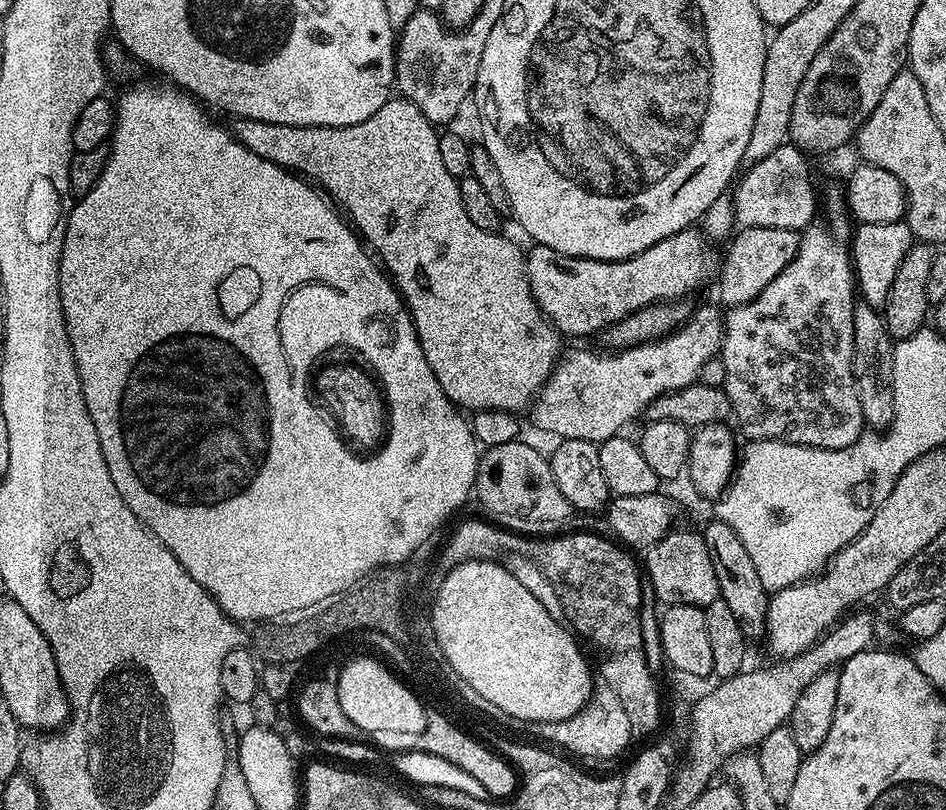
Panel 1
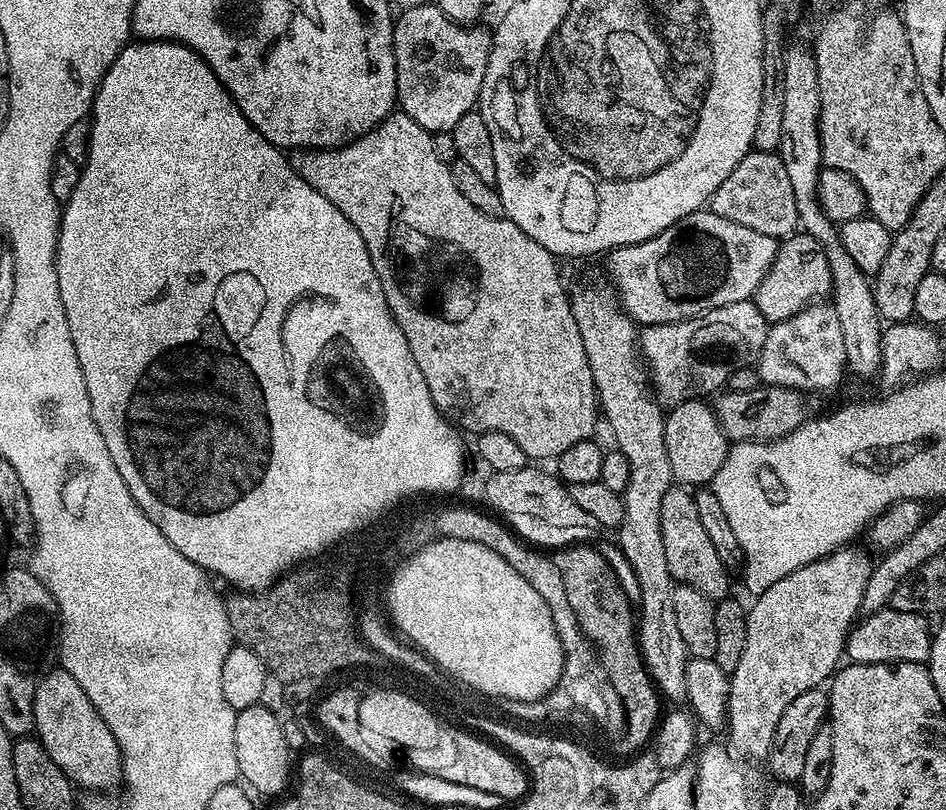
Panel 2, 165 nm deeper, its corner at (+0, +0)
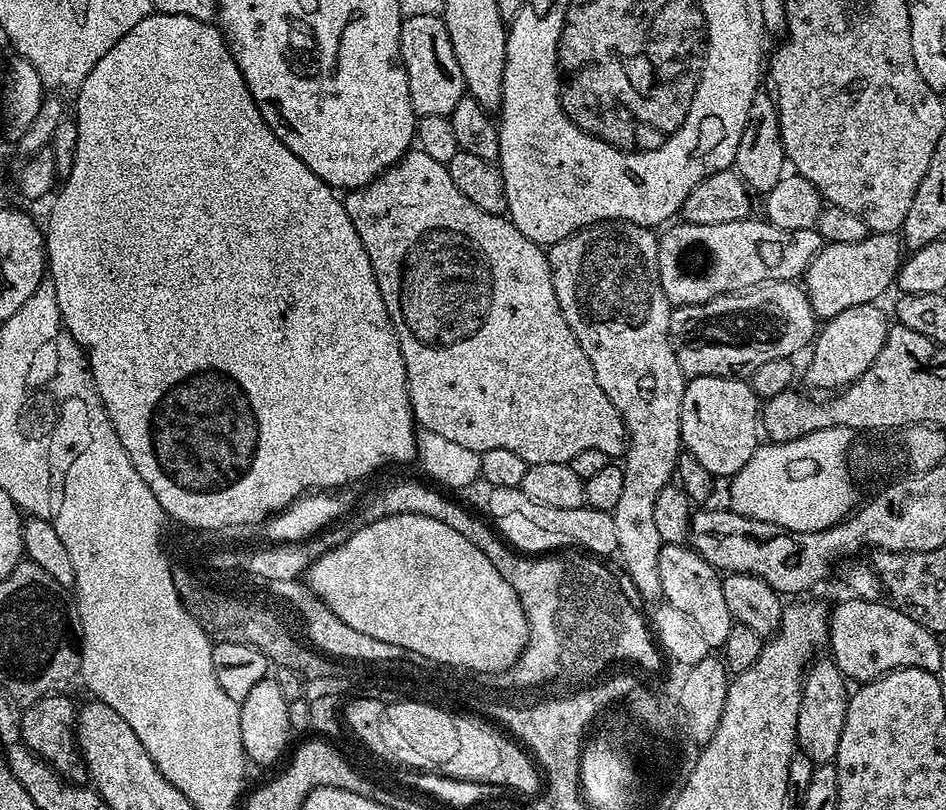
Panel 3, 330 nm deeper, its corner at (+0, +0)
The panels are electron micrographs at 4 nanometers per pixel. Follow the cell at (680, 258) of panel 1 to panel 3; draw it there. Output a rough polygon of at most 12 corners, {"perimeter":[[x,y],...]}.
{"perimeter":[[767,219],[658,236],[669,304],[799,281],[826,241]]}

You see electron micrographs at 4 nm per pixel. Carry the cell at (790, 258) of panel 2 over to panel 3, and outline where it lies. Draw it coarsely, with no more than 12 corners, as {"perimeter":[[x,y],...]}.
{"perimeter":[[894,232],[825,243],[802,277],[816,317],[876,304],[905,255]]}

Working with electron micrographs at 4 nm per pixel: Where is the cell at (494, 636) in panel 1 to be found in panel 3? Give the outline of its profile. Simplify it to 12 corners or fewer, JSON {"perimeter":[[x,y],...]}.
{"perimeter":[[394,514],[313,560],[347,625],[505,672],[524,607],[474,542]]}

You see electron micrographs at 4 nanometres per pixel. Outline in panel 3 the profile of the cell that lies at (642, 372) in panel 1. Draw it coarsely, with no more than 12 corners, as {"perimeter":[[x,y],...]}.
{"perimeter":[[771,280],[673,307],[685,377],[751,377],[818,332],[808,293]]}

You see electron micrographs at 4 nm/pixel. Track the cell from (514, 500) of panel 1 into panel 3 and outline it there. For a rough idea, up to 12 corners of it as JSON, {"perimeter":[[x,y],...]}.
{"perimeter":[[493,488],[497,533],[524,554],[618,546],[610,512],[556,509]]}

